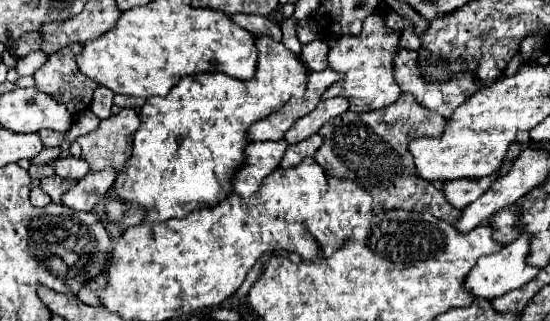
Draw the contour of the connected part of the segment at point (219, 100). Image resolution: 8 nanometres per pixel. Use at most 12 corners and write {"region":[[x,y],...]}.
{"region":[[256,37],[250,81],[180,79],[146,99],[114,181],[144,223],[232,193],[252,123],[306,67]]}

